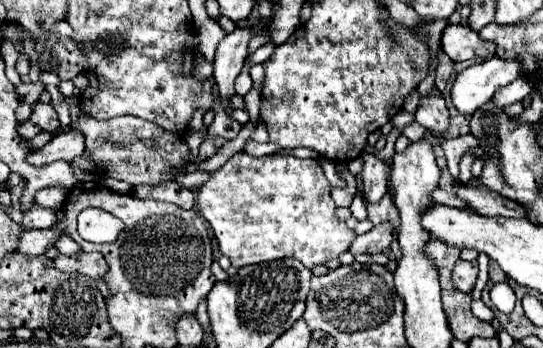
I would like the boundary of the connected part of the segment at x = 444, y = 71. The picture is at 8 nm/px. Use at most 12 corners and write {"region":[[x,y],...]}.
{"region":[[444,53],[438,55],[436,87],[444,91],[454,63]]}

